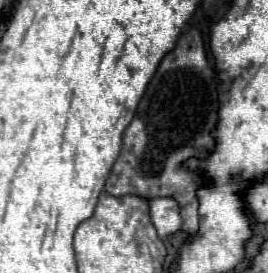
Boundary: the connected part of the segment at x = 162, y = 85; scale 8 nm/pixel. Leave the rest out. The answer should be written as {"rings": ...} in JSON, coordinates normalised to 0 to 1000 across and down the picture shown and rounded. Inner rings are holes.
{"rings":[[[743,110],[690,117],[653,176],[601,220],[578,278],[563,286],[496,447],[466,476],[466,535],[422,601],[399,652],[392,703],[414,718],[526,718],[526,725],[646,725],[668,747],[683,828],[698,857],[728,857],[743,835],[743,740],[728,696],[750,659],[698,630],[675,593],[743,571],[765,579],[802,535],[787,469],[810,454],[810,278],[772,227],[765,168]]]}

